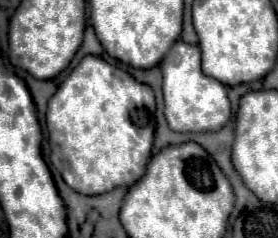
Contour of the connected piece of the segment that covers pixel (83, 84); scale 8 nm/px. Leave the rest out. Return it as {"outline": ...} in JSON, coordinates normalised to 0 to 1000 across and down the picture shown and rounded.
{"outline":[[[320,227],[255,294],[255,311],[205,370],[205,387],[176,412],[165,508],[183,622],[180,672],[212,672],[227,689],[227,756],[284,815],[335,824],[378,815],[421,782],[471,782],[514,739],[522,697],[543,664],[558,571],[550,479],[558,395],[543,361],[486,336],[464,303],[385,269],[371,244]]]}

